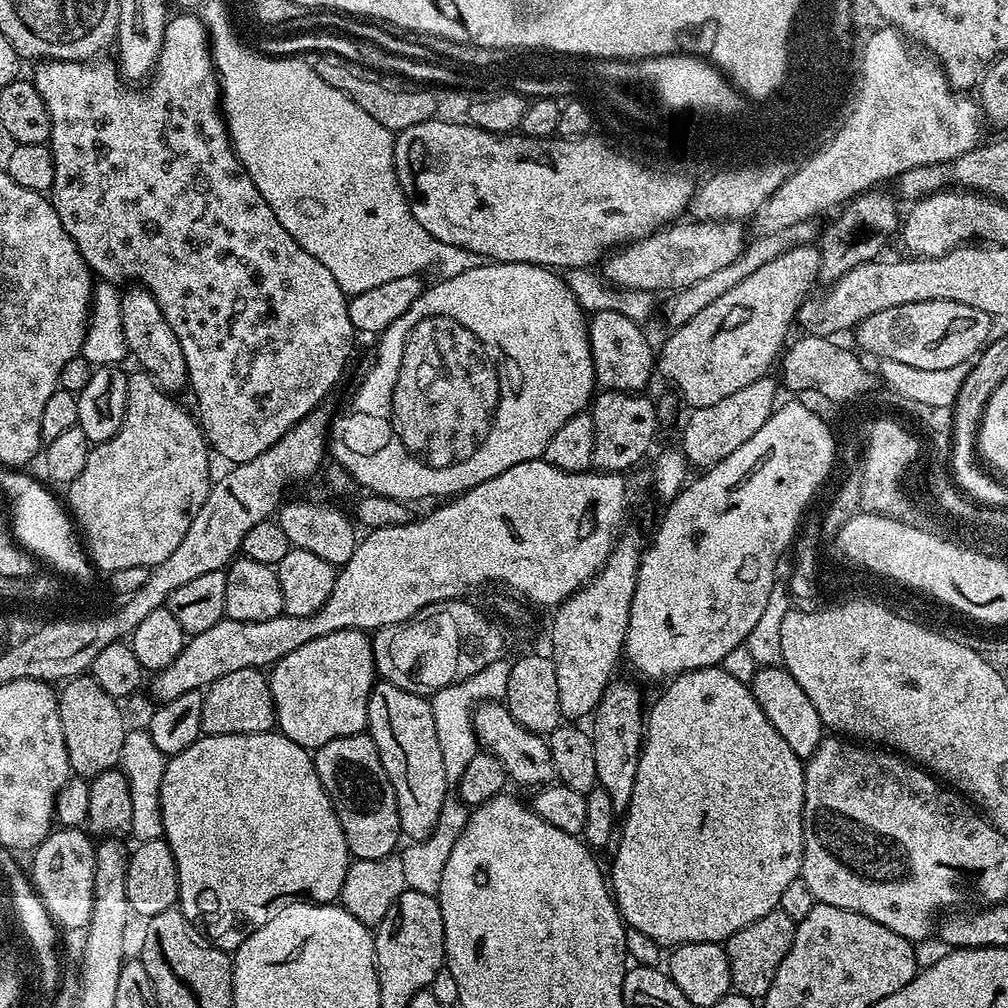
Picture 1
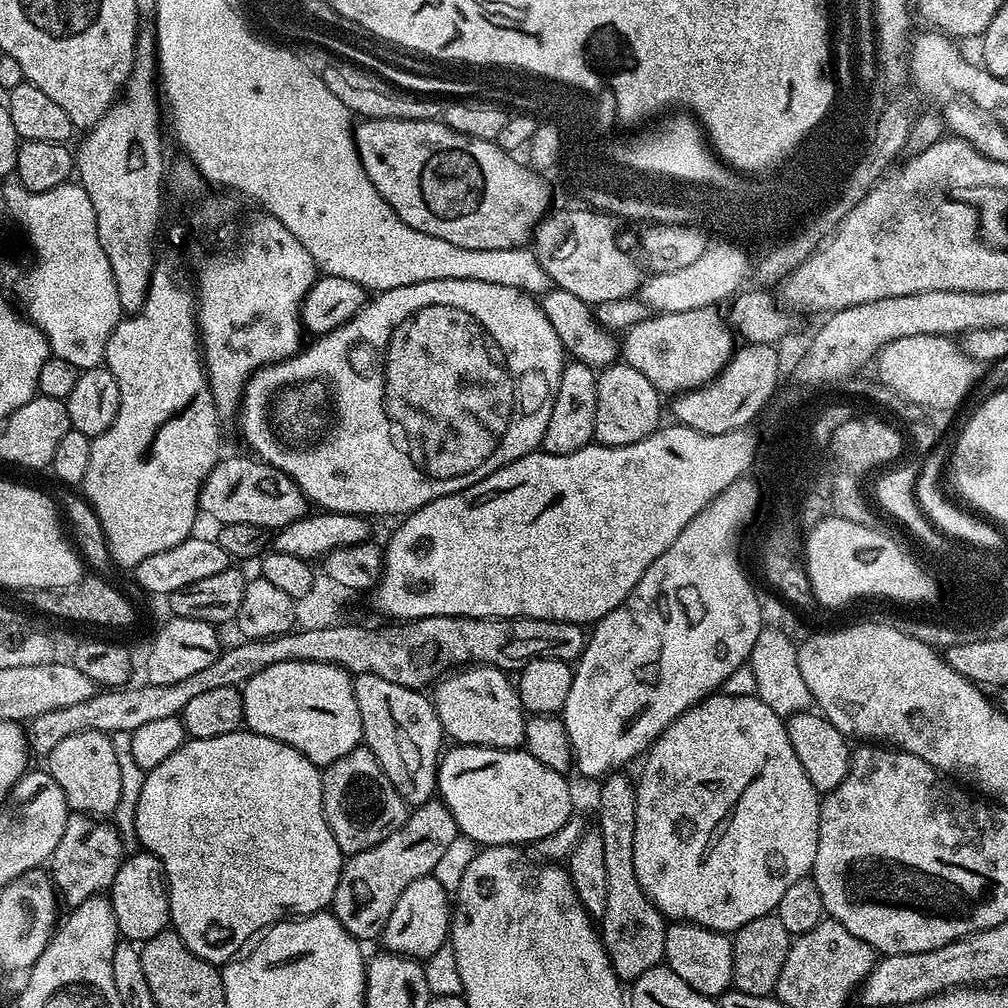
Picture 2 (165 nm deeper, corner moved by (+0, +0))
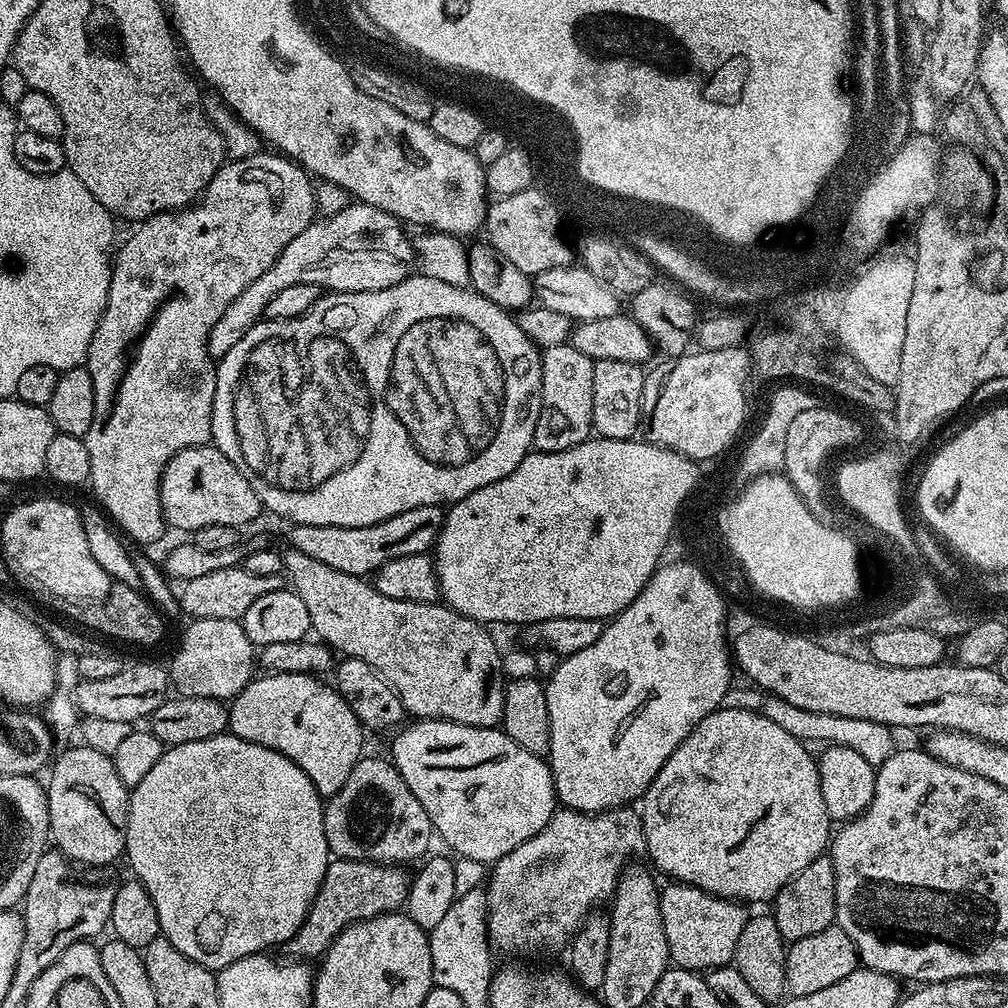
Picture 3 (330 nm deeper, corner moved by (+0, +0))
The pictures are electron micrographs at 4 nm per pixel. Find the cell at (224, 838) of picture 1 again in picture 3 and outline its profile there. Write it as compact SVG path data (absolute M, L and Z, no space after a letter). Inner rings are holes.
M225 734L165 747L162 758L158 758L158 762L146 773L146 778L142 778L142 782L131 789L124 839L124 856L132 867L131 875L139 880L146 894L150 894L150 902L154 902L154 910L158 910L160 934L172 943L174 950L182 950L186 958L194 958L194 962L213 970L230 966L230 962L238 962L238 958L267 953L272 950L268 948L275 944L287 945L290 937L295 936L302 926L330 863L324 829L324 806L325 801L318 794L314 782L310 782L310 778L306 778L306 774L302 774L302 770L298 770L290 758L266 746Z

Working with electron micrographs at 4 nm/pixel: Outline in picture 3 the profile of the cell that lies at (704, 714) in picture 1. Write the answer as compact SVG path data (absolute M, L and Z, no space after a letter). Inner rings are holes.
M721 706L716 711L706 714L706 718L702 718L702 722L698 722L692 727L692 733L680 743L678 750L674 750L674 754L670 754L670 758L666 758L662 770L658 770L654 782L650 782L650 786L644 792L642 797L644 808L639 809L639 814L640 821L644 823L644 833L646 834L646 846L648 847L646 856L647 859L652 859L651 867L657 873L665 872L668 878L673 881L701 888L702 891L709 892L712 896L721 896L724 900L737 902L771 901L780 893L782 886L786 886L786 882L790 882L790 878L794 878L802 870L806 870L806 866L810 866L810 862L814 862L814 858L825 855L830 844L830 828L828 832L830 821L826 814L826 801L822 798L816 760L804 749L807 747L801 741L786 734L786 730L782 730L782 726L770 722L770 718L766 718L763 711L751 712L748 708L728 707Z

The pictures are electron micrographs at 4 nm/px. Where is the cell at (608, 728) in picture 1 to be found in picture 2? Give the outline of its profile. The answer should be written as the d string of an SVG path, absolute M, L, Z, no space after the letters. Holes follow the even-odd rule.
M612 774L600 788L600 821L606 857L606 914L602 918L604 949L622 982L637 980L646 970L664 959L666 918L650 902L634 870L634 822L636 821L636 786L633 777ZM604 924L604 928L603 928Z

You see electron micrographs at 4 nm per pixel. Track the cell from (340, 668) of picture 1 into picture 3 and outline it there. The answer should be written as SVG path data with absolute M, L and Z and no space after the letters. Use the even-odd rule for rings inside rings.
M303 672L302 674L260 674L249 680L246 687L233 696L228 710L228 732L251 744L266 746L294 762L310 782L318 790L321 798L330 798L346 786L346 778L350 778L350 770L362 758L365 729L360 720L350 710L350 706L340 697L331 683L323 684L323 679Z

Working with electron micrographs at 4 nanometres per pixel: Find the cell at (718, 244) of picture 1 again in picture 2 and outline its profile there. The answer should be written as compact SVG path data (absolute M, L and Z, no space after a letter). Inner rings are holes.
M587 206L577 207L569 212L553 211L536 225L534 253L549 281L590 306L635 297L642 283L642 268L616 241L617 217Z

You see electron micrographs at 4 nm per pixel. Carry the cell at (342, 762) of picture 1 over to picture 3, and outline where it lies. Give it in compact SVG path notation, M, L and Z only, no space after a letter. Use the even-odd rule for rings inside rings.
M365 755L354 770L350 770L346 786L325 803L324 829L333 857L385 866L404 866L407 860L419 861L434 841L434 829L426 810L422 810L422 802L410 794L410 786L406 786L391 759L384 757L383 760L380 756Z

